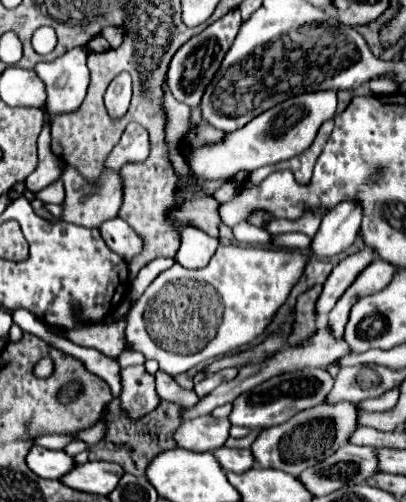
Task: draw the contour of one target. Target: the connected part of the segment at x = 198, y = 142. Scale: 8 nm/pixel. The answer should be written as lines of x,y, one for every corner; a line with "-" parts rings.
193,108
191,110
191,122
189,122
189,130
187,134
183,134
181,138
181,144
179,144
179,150
181,150
181,156
185,158
185,162
189,162
189,156
193,152
193,148
201,148
205,144
217,144
225,138
225,132
213,128
209,122
203,120
201,116
201,110
199,108

